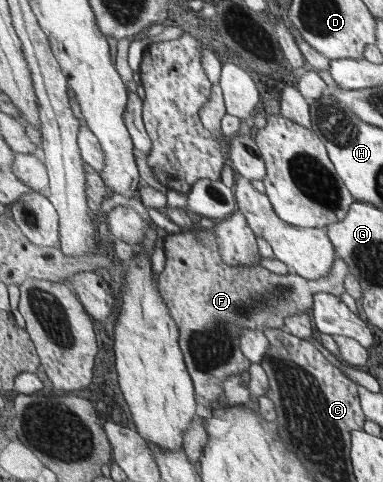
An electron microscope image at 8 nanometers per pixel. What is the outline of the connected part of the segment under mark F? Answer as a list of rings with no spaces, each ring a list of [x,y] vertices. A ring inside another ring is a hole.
[[[201,229],[196,234],[170,234],[164,239],[164,253],[167,257],[164,269],[159,276],[158,288],[163,293],[163,299],[170,305],[171,315],[179,325],[180,343],[186,360],[188,371],[194,380],[196,399],[198,400],[198,415],[205,419],[211,418],[215,403],[223,400],[223,383],[231,375],[249,371],[251,361],[243,355],[241,349],[242,329],[267,332],[272,329],[286,329],[287,318],[293,315],[306,314],[307,309],[313,309],[314,296],[319,293],[329,293],[344,297],[347,295],[345,280],[350,275],[350,265],[337,257],[330,271],[321,279],[305,279],[293,272],[278,274],[261,264],[256,266],[232,266],[222,258],[219,242],[213,229]]]

